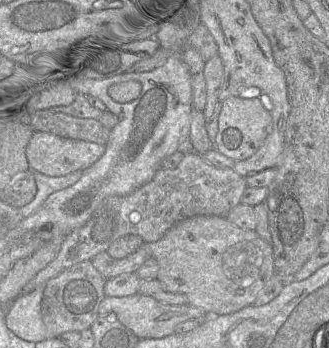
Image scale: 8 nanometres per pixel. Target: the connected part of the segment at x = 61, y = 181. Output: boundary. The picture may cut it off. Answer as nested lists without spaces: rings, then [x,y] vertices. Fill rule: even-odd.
[[[77,170],[64,176],[47,176],[41,172],[33,171],[37,185],[34,199],[27,205],[19,208],[24,218],[32,215],[52,193],[75,184],[82,176],[84,170]]]

